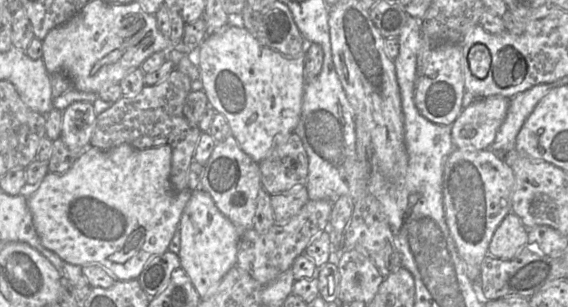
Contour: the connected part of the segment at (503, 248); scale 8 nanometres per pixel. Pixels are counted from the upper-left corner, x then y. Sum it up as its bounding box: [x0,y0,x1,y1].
[488,212,528,260]

